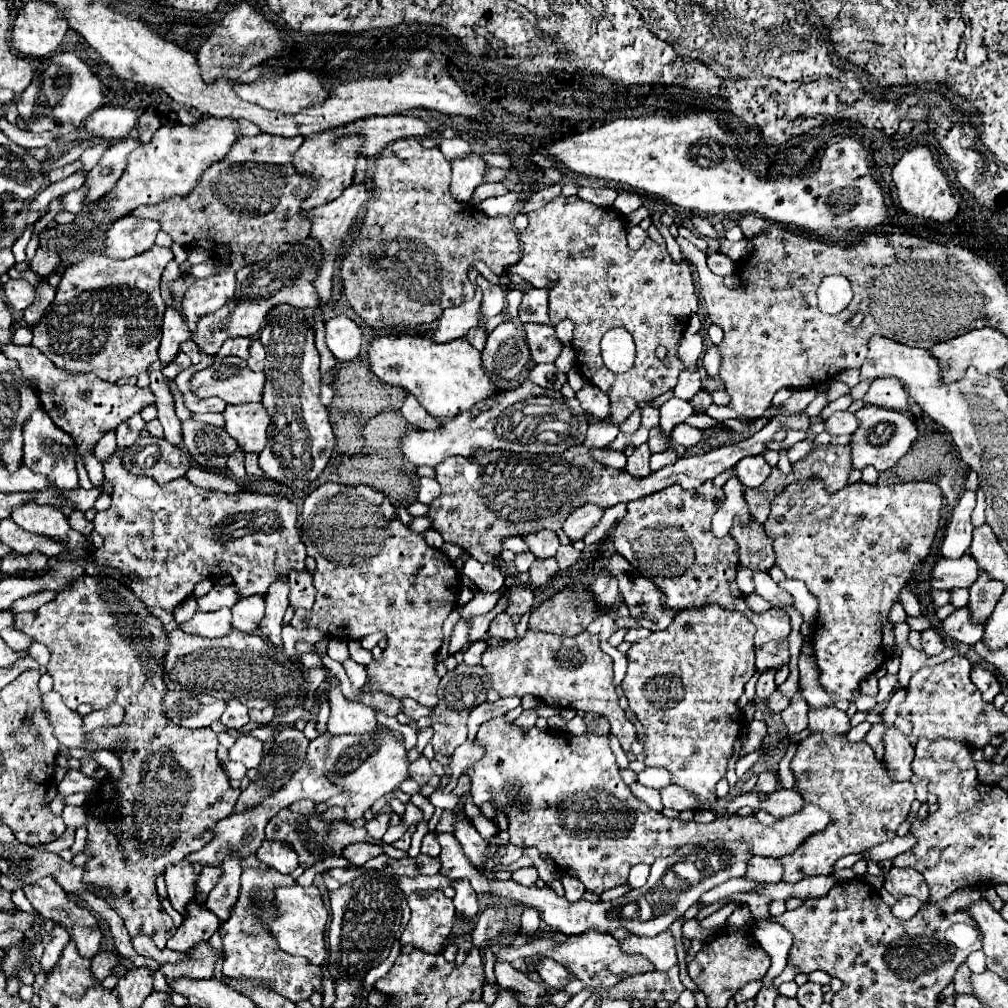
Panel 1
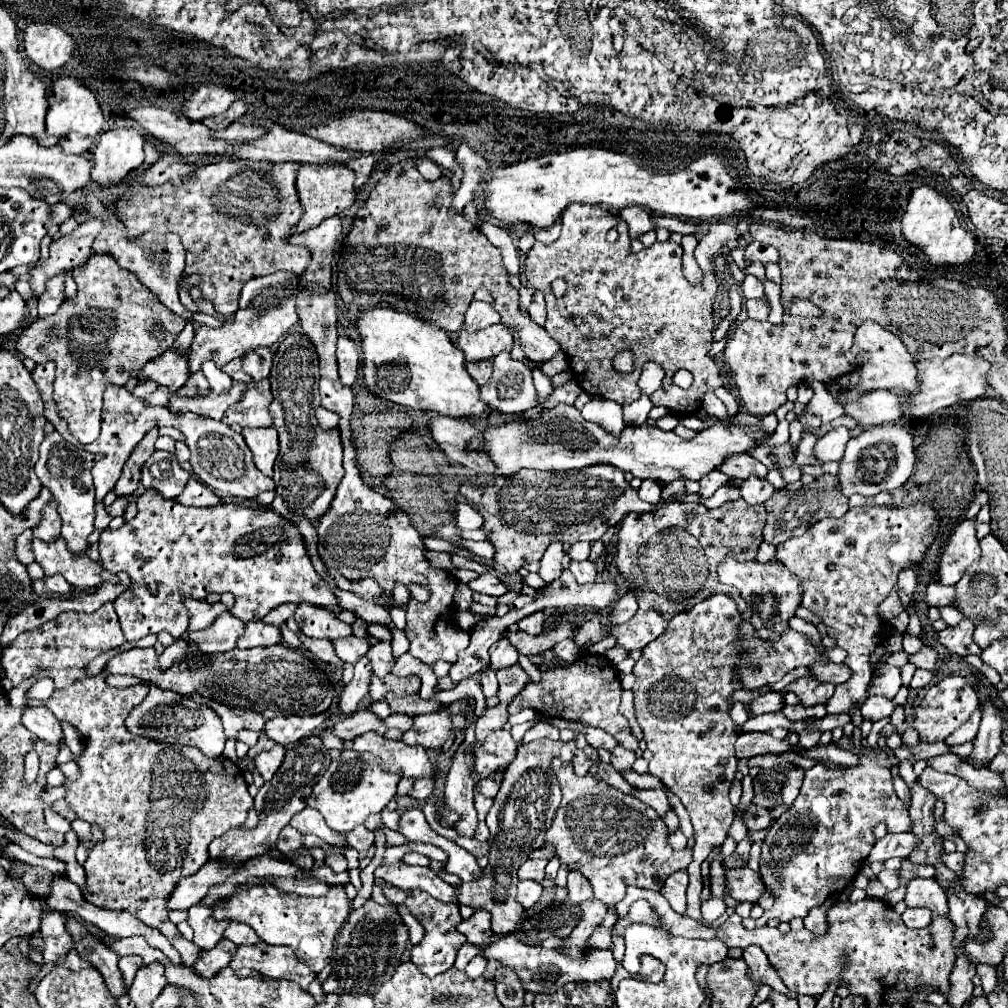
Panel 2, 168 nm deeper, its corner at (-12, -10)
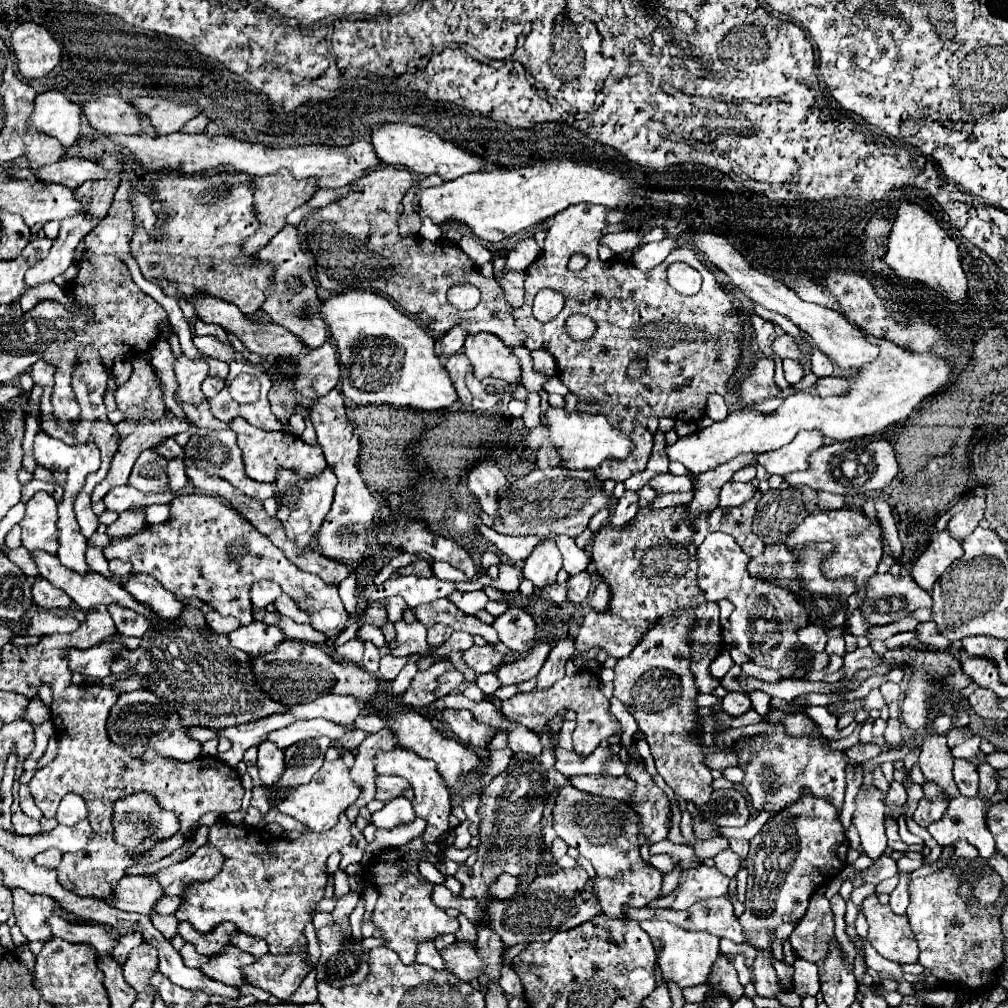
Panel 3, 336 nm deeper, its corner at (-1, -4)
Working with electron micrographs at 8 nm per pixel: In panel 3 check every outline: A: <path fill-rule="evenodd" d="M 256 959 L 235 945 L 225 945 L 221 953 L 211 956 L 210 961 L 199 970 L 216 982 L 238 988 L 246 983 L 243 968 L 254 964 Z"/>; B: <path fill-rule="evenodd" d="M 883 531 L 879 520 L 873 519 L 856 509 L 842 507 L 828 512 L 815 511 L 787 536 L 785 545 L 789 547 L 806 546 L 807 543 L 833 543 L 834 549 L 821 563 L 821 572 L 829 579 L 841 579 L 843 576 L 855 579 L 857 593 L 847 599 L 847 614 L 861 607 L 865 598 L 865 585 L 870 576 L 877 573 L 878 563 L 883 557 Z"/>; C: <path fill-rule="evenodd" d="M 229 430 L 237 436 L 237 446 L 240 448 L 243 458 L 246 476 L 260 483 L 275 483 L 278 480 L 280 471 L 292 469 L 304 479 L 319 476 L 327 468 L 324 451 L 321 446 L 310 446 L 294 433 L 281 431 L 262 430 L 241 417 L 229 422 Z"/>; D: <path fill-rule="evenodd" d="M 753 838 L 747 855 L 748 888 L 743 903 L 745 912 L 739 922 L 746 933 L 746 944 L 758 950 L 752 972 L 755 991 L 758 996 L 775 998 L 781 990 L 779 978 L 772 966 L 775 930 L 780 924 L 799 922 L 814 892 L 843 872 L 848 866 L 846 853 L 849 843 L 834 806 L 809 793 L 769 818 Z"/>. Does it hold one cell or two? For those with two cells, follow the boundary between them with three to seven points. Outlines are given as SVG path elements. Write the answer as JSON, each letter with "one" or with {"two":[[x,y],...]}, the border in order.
{"A":"one","B":"one","C":"one","D":"one"}

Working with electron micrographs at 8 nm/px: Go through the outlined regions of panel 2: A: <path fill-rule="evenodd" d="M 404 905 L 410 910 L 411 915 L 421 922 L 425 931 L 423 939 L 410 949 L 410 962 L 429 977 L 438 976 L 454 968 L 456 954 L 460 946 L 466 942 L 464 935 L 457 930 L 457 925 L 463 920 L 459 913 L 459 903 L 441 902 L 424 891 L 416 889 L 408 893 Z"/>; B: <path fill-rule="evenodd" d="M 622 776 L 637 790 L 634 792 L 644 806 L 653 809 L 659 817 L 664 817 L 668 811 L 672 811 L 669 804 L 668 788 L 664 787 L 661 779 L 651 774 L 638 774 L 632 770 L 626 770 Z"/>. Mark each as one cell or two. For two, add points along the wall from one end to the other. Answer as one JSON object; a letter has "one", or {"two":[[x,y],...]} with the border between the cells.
{"A":"one","B":{"two":[[664,787],[650,788],[637,789]]}}

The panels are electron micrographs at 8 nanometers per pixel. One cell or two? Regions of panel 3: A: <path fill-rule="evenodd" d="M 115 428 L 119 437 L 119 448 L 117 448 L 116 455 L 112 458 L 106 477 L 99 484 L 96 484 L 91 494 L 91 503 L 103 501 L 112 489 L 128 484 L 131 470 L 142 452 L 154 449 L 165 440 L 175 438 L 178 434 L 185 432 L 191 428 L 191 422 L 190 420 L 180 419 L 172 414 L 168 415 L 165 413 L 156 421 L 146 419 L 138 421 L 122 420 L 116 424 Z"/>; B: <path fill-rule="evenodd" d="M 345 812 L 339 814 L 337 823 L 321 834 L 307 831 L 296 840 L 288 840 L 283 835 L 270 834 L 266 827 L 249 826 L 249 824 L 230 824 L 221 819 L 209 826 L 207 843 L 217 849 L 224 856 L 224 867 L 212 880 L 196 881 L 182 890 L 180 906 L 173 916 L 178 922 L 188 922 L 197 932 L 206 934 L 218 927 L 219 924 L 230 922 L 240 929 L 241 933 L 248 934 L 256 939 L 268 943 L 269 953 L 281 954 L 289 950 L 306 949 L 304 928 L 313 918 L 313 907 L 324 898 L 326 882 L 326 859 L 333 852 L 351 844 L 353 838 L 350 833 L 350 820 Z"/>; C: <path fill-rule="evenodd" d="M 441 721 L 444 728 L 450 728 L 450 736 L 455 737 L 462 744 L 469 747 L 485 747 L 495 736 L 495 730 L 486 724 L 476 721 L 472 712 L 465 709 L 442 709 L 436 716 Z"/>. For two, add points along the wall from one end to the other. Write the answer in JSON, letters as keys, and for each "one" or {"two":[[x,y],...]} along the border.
{"A":"one","B":"one","C":"one"}

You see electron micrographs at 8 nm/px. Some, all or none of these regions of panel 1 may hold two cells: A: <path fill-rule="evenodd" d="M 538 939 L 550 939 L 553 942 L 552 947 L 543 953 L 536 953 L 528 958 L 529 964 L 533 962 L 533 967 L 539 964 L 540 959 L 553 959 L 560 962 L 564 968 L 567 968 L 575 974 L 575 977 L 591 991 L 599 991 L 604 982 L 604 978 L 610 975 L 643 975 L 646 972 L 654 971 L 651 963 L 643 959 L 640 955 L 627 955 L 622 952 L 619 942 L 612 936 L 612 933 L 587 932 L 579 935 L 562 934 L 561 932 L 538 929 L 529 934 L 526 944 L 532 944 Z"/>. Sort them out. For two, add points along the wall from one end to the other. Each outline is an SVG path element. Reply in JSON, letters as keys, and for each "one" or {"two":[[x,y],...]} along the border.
{"A":"one"}

